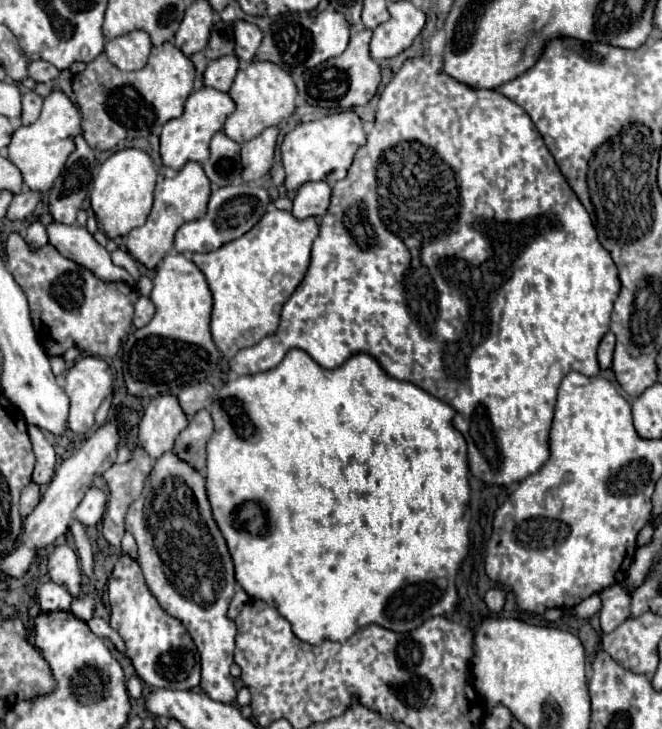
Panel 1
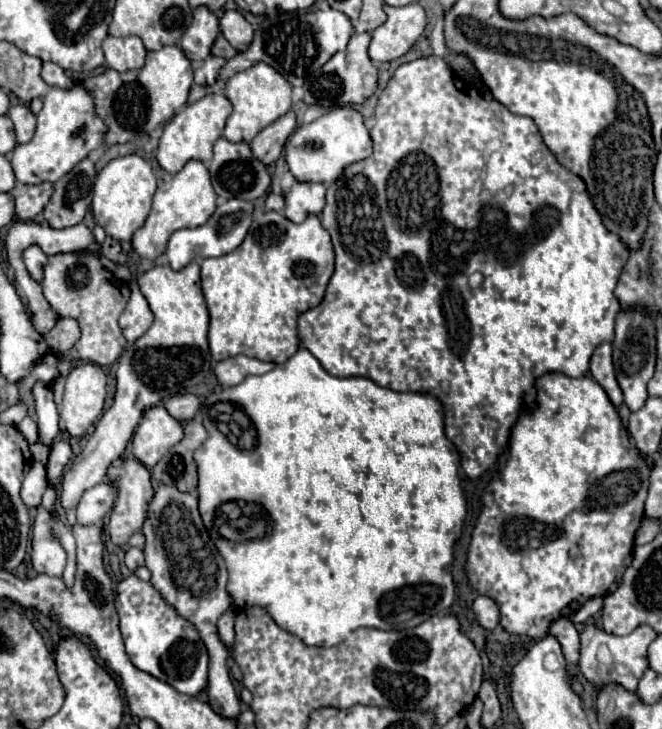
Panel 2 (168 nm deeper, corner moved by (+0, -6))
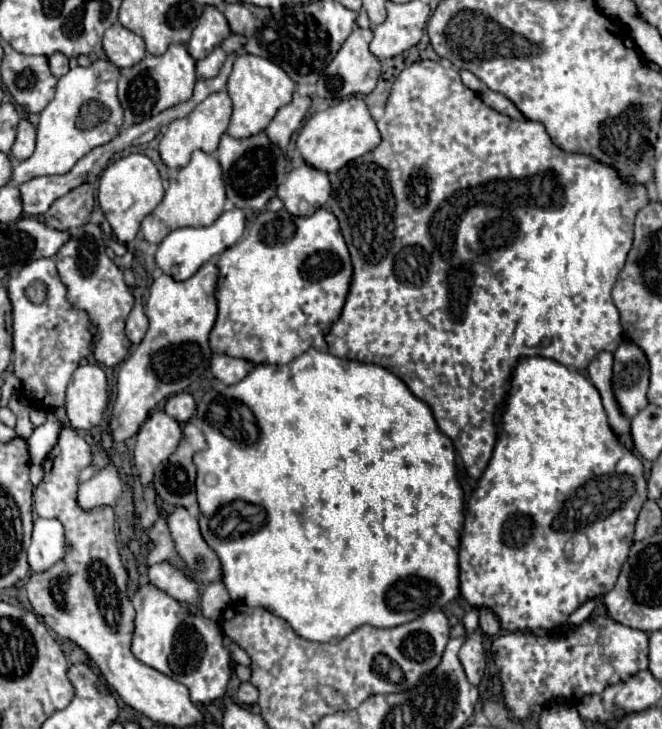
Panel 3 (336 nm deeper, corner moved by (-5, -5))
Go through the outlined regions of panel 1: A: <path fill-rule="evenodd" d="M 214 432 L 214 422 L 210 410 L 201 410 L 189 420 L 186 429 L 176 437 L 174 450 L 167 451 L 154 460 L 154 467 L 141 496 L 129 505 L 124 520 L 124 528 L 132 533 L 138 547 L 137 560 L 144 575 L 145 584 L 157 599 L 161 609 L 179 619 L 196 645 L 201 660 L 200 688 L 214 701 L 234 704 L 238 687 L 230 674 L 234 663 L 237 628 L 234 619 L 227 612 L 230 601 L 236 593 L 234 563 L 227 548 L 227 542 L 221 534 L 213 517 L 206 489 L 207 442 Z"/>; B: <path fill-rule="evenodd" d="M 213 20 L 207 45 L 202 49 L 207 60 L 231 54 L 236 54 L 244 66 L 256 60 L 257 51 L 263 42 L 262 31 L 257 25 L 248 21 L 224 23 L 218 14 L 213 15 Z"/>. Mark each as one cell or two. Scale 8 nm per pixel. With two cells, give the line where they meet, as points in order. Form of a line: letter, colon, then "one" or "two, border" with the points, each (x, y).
A: two, border (174, 449), (175, 453), (182, 460), (185, 460), (204, 474)
B: two, border (234, 24), (234, 39), (234, 53)

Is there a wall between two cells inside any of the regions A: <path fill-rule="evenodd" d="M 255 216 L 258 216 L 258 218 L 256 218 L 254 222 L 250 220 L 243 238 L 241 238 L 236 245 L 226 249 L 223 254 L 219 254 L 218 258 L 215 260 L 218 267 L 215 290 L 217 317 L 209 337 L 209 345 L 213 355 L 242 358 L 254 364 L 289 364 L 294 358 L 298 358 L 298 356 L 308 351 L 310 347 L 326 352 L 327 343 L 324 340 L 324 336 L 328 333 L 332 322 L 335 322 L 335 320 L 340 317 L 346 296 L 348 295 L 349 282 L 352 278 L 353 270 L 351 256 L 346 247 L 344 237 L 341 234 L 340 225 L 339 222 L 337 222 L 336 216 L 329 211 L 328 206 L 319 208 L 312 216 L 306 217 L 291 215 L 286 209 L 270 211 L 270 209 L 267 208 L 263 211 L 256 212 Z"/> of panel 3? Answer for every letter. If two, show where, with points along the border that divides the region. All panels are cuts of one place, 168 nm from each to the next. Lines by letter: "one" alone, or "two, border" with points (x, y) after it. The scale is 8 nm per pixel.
A: one

